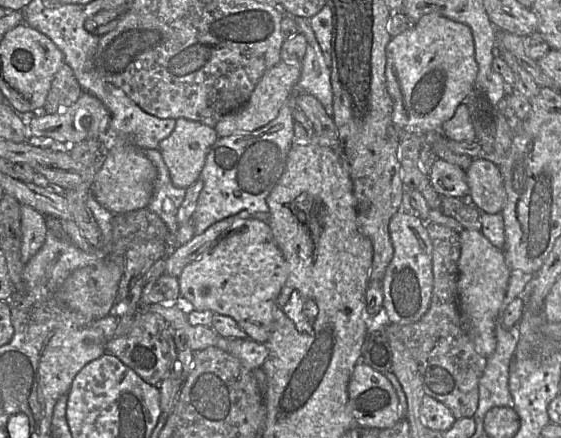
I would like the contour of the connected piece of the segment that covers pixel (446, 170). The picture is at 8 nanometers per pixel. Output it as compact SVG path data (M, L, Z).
M437 158L432 165L428 178L439 195L469 199L466 171L459 166Z

